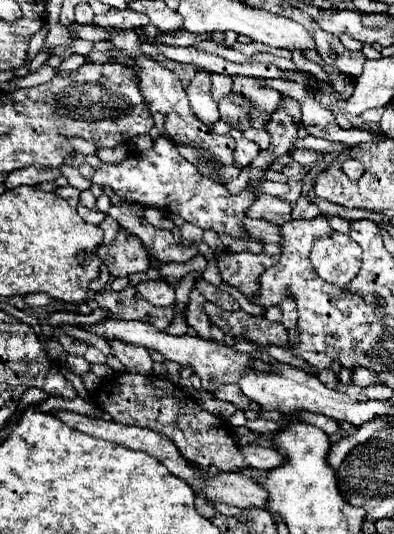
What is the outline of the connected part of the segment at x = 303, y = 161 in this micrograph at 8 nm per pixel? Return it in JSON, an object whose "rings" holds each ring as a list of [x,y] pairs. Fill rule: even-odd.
{"rings":[[[294,149],[292,151],[292,159],[298,161],[300,165],[314,165],[318,161],[318,153],[316,151],[310,151],[310,149]]]}

